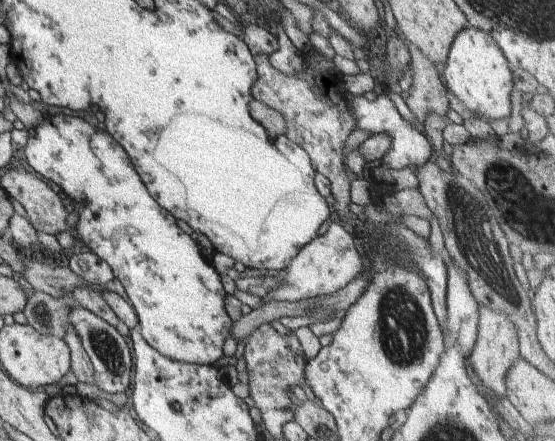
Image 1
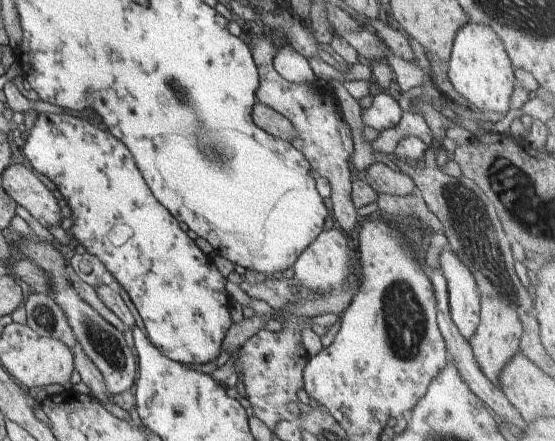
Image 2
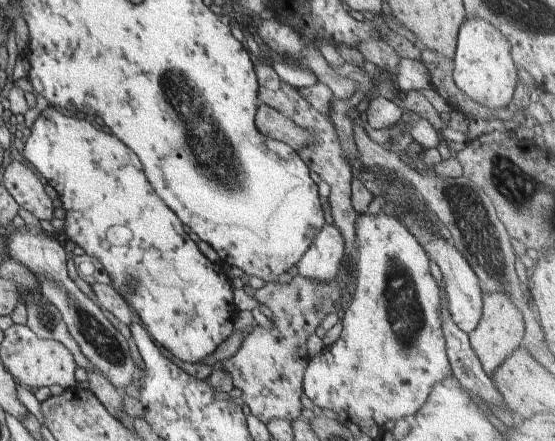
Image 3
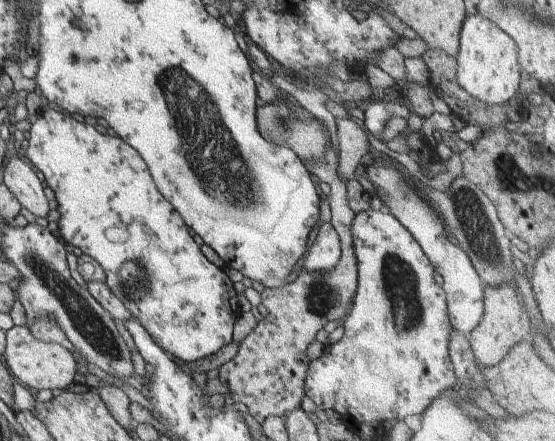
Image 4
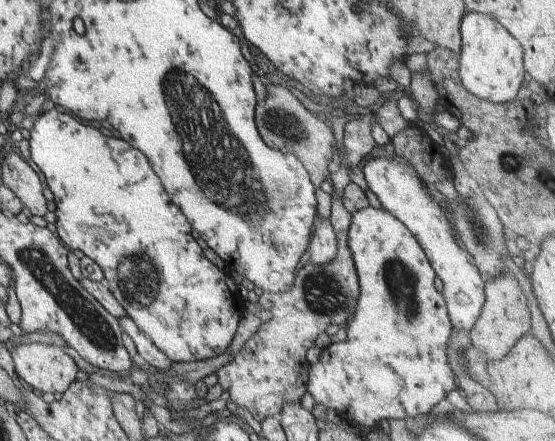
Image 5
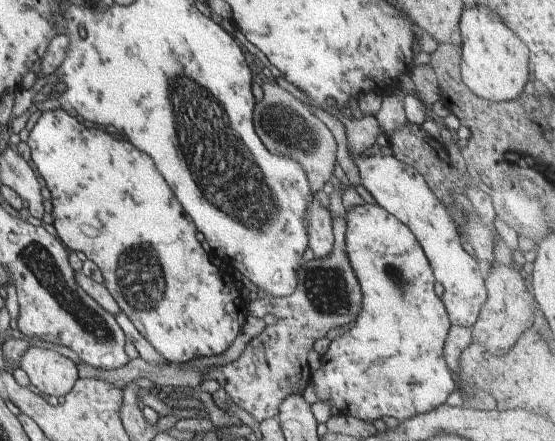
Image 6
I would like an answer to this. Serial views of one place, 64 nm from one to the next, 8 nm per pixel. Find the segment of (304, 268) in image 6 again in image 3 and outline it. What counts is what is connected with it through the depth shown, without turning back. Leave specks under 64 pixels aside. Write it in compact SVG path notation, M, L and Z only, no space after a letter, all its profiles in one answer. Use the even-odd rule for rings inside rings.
M264 48L265 57L259 59L260 64L255 67L259 84L258 96L260 103L279 110L286 118L293 120L298 126L309 132L312 129L318 135L315 145L307 144L300 147L298 154L306 163L308 169L316 172L324 180L331 191L329 202L333 225L340 231L345 242L345 256L335 279L331 281L317 281L295 275L289 284L264 283L256 288L255 299L271 313L272 326L268 329L256 325L244 338L238 352L223 362L225 370L232 378L234 388L242 390L241 398L250 408L251 413L267 424L272 418L281 418L293 422L300 417L303 410L300 396L303 393L303 376L309 363L307 340L321 326L327 314L344 312L346 304L354 287L355 222L358 214L350 202L351 180L354 174L347 156L342 150L338 133L331 117L317 112L298 92L298 88L285 83L272 69L272 56Z

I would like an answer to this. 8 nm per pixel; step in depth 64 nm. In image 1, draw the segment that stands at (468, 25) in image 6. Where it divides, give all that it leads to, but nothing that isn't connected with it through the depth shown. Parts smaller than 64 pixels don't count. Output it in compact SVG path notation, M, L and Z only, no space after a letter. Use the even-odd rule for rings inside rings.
M468 26L461 30L451 44L446 62L443 68L443 80L447 84L453 96L457 96L474 112L483 114L483 120L490 118L506 118L510 115L510 94L512 94L512 66L510 66L502 49L498 46L495 38L485 30Z

